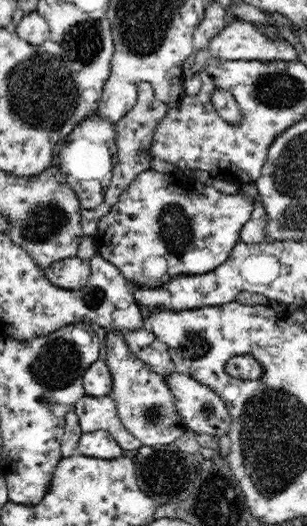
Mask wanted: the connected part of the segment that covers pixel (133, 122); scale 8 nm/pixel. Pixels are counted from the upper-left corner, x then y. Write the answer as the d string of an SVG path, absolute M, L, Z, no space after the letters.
M143 81L138 84L135 106L115 125L115 130L117 130L117 137L115 137L117 157L103 203L97 205L95 209L82 208L81 227L84 235L92 236L96 232L99 221L111 211L111 207L118 201L120 193L127 189L127 186L139 173L150 169L151 159L153 159L151 153L153 132L159 121L167 115L167 111L169 111L168 106L156 98L154 89L149 82Z

